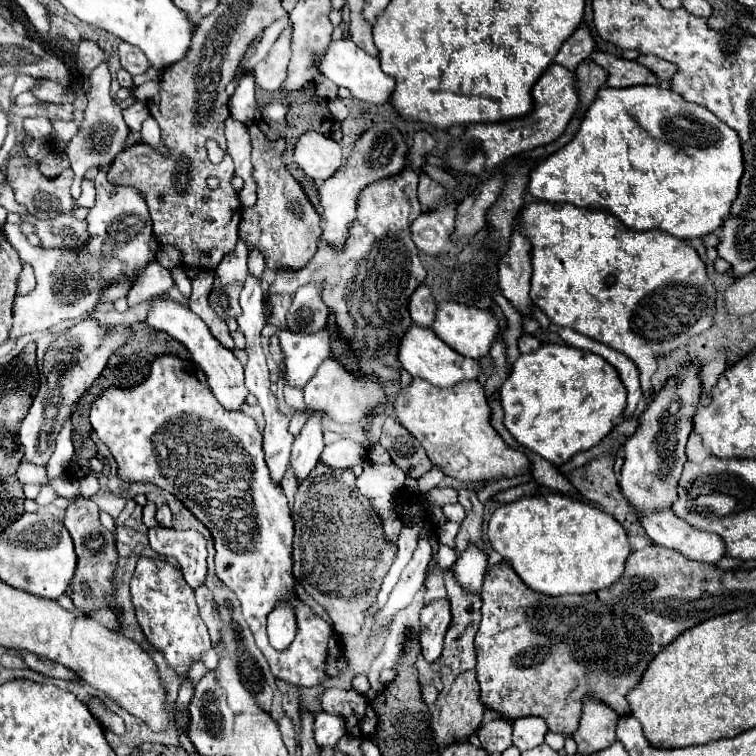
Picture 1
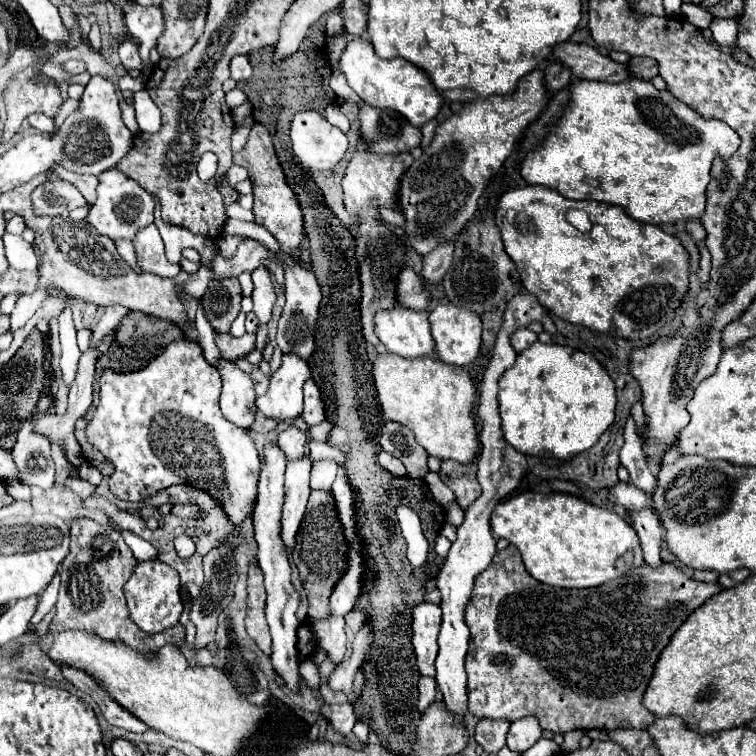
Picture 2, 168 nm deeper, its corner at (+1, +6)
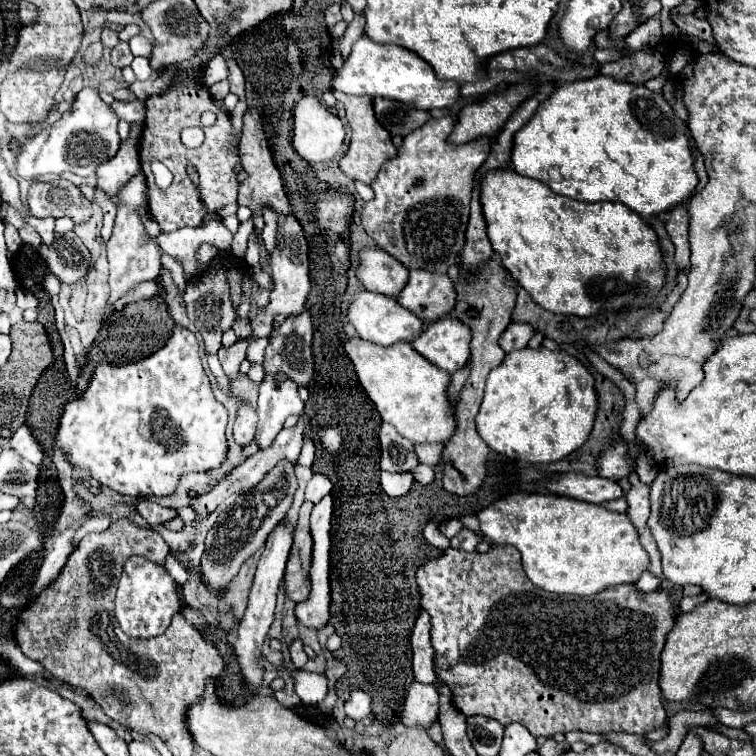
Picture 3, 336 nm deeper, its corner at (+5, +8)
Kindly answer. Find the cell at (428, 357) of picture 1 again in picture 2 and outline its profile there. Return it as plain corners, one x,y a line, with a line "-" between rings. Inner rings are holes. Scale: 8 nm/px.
401,306
393,312
379,312
375,316
375,334
389,352
403,358
435,358
435,340
427,316
427,310
417,312

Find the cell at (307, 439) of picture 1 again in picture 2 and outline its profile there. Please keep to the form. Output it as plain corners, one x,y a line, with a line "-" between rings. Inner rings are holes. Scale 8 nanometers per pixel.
303,454
299,460
287,462
285,470
285,504
283,504
283,540
287,544
287,550
295,546
295,534
299,528
299,522
305,512
305,504
309,498
309,472
311,472
311,458
309,454

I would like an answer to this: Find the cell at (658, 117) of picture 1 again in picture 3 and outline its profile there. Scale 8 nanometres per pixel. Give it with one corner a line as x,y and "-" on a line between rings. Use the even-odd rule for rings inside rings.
597,74
593,78
583,78
583,80
575,80
575,82
567,82
567,84
559,84
555,86
555,90
549,94
549,98
545,98
537,112
533,114
533,118
521,128
517,130
517,134
513,136
513,150
511,150
511,164
515,168
517,174
521,176
529,176
529,178
535,178
535,180
541,180
545,182
553,192
561,194
561,196
569,196
573,200
581,200
581,202
601,202
601,200
609,200
609,202
621,202
625,204
627,208
635,210
637,214
641,216
651,216
651,214
659,214
659,212
665,212
669,210
671,206
683,202
691,192
693,188
697,186
697,174
693,172
693,156
691,156
691,150
687,146
687,136
685,136
685,122
681,122
673,108
665,102
663,94
661,92
651,92
647,90
645,86
629,86
627,82
617,82
609,76
603,76
603,74
-
551,170
557,170
559,172
559,178
553,178
551,176
-
549,172
549,174
547,174

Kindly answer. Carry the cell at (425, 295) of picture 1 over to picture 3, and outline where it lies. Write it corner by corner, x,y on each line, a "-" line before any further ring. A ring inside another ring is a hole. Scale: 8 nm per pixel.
363,248
359,252
357,278
365,290
385,296
397,296
409,278
409,270
381,248

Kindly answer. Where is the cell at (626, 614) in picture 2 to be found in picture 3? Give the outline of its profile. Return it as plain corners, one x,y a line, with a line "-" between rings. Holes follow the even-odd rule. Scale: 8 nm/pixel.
491,546
487,554
477,552
463,552
457,548
447,548
439,558
425,562
417,570
417,586
421,594
421,608
431,616
431,644
435,650
435,674
437,678
449,688
453,706
463,712
465,716
489,716
497,720
501,726
509,726
513,722
523,724
535,738
545,736
551,738
553,734
567,734
571,730
581,732
595,732
595,734
609,734
609,732
625,732
625,734
639,734
645,736
647,732
663,726
667,722
667,714
663,708
663,694
659,688
659,654
665,646
667,634
671,632
675,618
673,618
673,604
667,590
655,590
649,596
643,596
635,584
633,586
615,586
603,590
597,596
581,598
571,594
551,594
545,592
525,576
521,568
521,554
513,546

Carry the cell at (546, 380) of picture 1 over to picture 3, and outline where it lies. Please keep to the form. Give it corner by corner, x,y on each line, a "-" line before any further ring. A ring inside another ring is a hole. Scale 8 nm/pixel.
523,348
505,354
503,362
489,372
485,396
481,400
479,414
475,416
475,424
479,436
493,452
519,462
549,464
583,446
585,438
589,436
589,426
593,426
593,414
597,414
597,392
593,390
593,376
581,362
569,354
551,352
547,348

